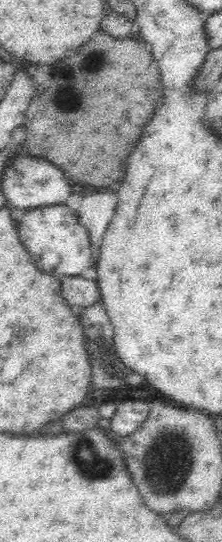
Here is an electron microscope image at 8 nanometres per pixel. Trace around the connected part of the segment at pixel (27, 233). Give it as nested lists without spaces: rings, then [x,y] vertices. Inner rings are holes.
[[[66,203],[24,211],[17,221],[17,231],[38,269],[53,274],[58,280],[78,276],[96,263],[92,258],[88,229],[80,224],[78,215]]]

